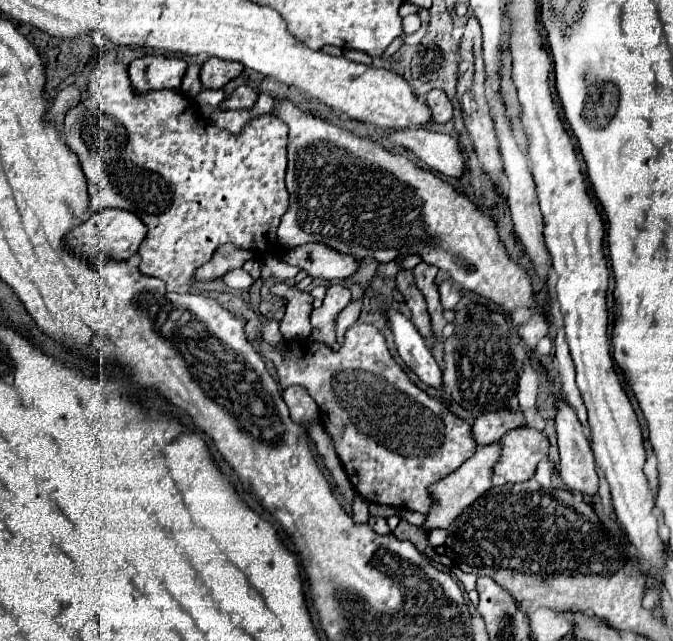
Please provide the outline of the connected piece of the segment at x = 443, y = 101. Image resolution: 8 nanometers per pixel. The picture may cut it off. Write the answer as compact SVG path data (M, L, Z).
M442 89L430 91L428 97L426 97L426 103L432 111L432 121L434 123L448 123L452 119L452 103Z

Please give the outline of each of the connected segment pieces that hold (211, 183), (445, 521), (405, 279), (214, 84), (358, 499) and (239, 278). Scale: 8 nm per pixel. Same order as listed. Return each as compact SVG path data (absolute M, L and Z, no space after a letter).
M102 59L96 69L90 73L90 81L88 81L88 99L84 99L78 107L74 107L68 115L66 115L66 121L64 121L64 139L68 143L68 147L78 155L80 159L80 167L86 175L86 183L88 183L88 193L90 193L90 213L96 213L100 209L106 209L106 207L118 207L118 209L126 209L126 211L132 211L136 213L148 227L148 235L146 239L142 241L138 253L142 257L142 263L140 263L140 271L146 273L146 275L152 275L152 277L158 277L162 279L170 291L182 287L182 285L192 285L196 279L196 269L200 269L204 263L208 263L214 255L214 251L222 245L222 243L232 243L236 247L244 247L244 249L258 249L260 255L264 253L278 253L280 247L276 243L276 229L280 225L280 219L282 215L288 211L288 201L290 201L290 195L288 195L288 189L286 189L286 183L284 183L284 177L286 177L286 145L288 145L288 125L284 121L280 121L276 115L266 115L266 117L260 117L258 121L252 121L250 125L246 125L246 129L240 133L240 135L232 135L230 131L224 131L224 129L218 129L216 125L212 123L200 123L196 111L194 111L194 105L178 91L172 91L172 89L162 89L162 91L150 91L146 95L138 95L134 93L134 89L130 87L130 79L128 79L128 67L118 63L118 61L112 61L112 59Z
M492 443L488 447L478 447L478 451L454 473L450 473L448 477L444 477L442 481L434 483L430 487L430 493L436 501L436 505L432 505L428 519L422 527L426 529L438 529L438 527L450 527L478 497L482 497L490 487L492 487L492 475L494 475L494 465L500 459L500 443Z
M400 267L398 275L396 275L396 281L400 283L400 293L404 295L408 307L410 307L412 321L414 321L416 329L418 329L420 335L430 343L430 347L434 347L432 331L430 331L430 317L428 317L428 311L426 311L426 301L424 301L422 293L420 293L418 287L416 287L416 281L414 281L412 271Z
M212 57L202 65L200 79L204 89L222 89L228 81L232 81L240 73L242 73L242 65L234 61L218 61Z
M354 493L354 499L352 499L352 516L356 519L356 523L367 523L370 517L369 502L358 493Z
M240 267L238 269L230 269L222 279L232 289L246 289L246 287L250 287L254 283L254 279Z

